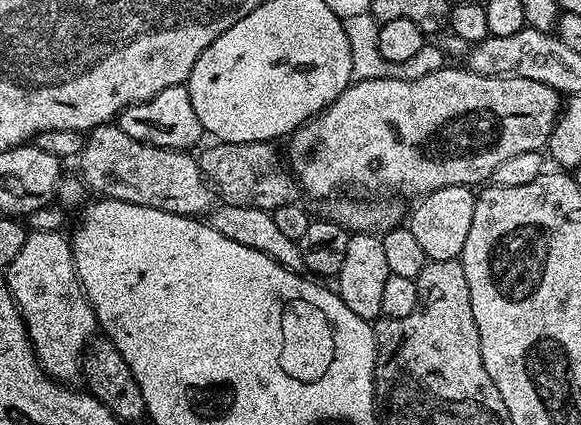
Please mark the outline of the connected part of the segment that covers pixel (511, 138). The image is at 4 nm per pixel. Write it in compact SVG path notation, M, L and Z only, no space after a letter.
M444 68L432 74L421 76L417 80L386 77L365 80L364 82L352 81L351 85L343 91L343 95L337 100L333 100L323 113L315 115L310 122L304 122L302 126L298 126L297 129L291 131L289 135L291 143L287 146L287 154L291 157L289 168L296 179L321 180L321 184L333 184L335 182L339 187L342 187L344 183L363 182L367 178L367 182L371 186L379 185L387 190L403 194L415 194L414 196L431 194L437 188L445 188L446 186L474 187L475 182L481 181L482 178L490 179L494 175L497 164L509 160L509 156L517 156L517 152L543 150L560 113L561 96L553 88L549 88L545 84L537 84L537 80L494 78L484 74L475 74L470 68L463 68L463 70Z

